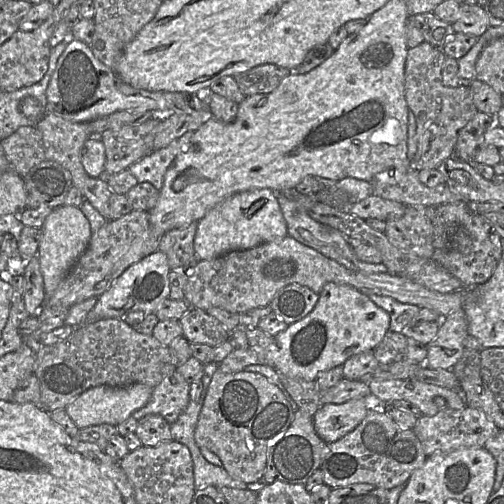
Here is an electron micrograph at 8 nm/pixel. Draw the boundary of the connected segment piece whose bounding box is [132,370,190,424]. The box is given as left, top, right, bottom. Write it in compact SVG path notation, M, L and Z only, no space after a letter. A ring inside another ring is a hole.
M175 370L153 388L147 404L136 410L132 416L139 421L146 415L159 414L169 424L175 422L190 401L189 385L184 377Z

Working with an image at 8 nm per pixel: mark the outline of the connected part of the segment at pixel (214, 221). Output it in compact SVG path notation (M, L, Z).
M252 189L232 195L211 208L198 221L194 250L198 260L211 260L234 250L247 250L288 235L287 225L277 198L271 189Z

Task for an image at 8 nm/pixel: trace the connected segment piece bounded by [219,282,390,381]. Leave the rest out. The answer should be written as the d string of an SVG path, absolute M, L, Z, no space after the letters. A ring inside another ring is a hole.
M328 282L319 293L318 301L313 310L304 318L289 324L285 330L274 336L275 342L271 346L267 349L251 346L247 349L234 348L219 363L219 369L230 374L243 371L246 366L251 364L261 364L271 366L279 374L294 379L315 381L319 373L343 365L348 358L354 355L373 350L386 337L389 324L389 313L377 306L365 293L347 284Z

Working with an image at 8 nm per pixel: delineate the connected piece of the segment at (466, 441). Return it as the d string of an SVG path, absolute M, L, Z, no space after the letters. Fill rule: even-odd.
M465 406L461 410L445 407L435 416L420 415L412 429L419 439L425 455L443 454L459 448L483 447L500 429L481 410Z

